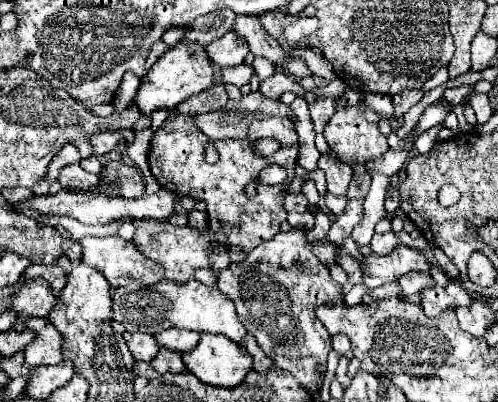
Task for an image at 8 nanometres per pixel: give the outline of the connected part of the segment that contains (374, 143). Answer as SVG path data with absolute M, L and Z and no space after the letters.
M364 103L358 105L342 105L336 109L336 113L332 115L332 119L328 121L328 125L324 127L324 137L330 145L330 149L348 165L352 165L354 161L358 163L366 163L368 159L376 159L380 157L386 149L386 135L382 135L378 131L378 115L374 111L370 111Z

